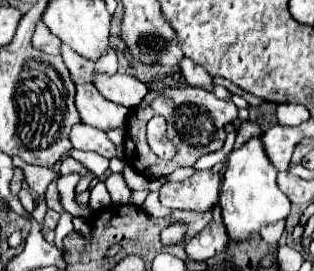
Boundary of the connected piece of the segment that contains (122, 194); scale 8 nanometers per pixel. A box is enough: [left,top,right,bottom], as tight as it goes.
[108,173,130,205]

